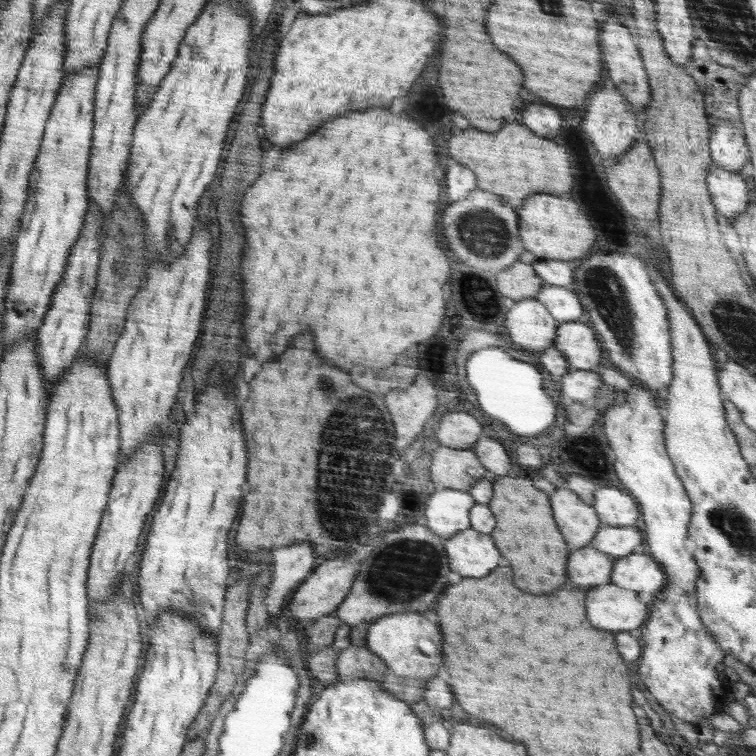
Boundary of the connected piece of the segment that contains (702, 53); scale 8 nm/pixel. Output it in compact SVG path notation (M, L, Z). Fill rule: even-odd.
M693 40L690 52L690 59L684 67L691 73L692 77L695 77L696 84L704 89L704 106L707 108L708 116L739 126L741 120L738 106L739 88L746 82L747 78L736 70L730 70L728 67L716 64L709 55L708 47L704 46L700 40Z

